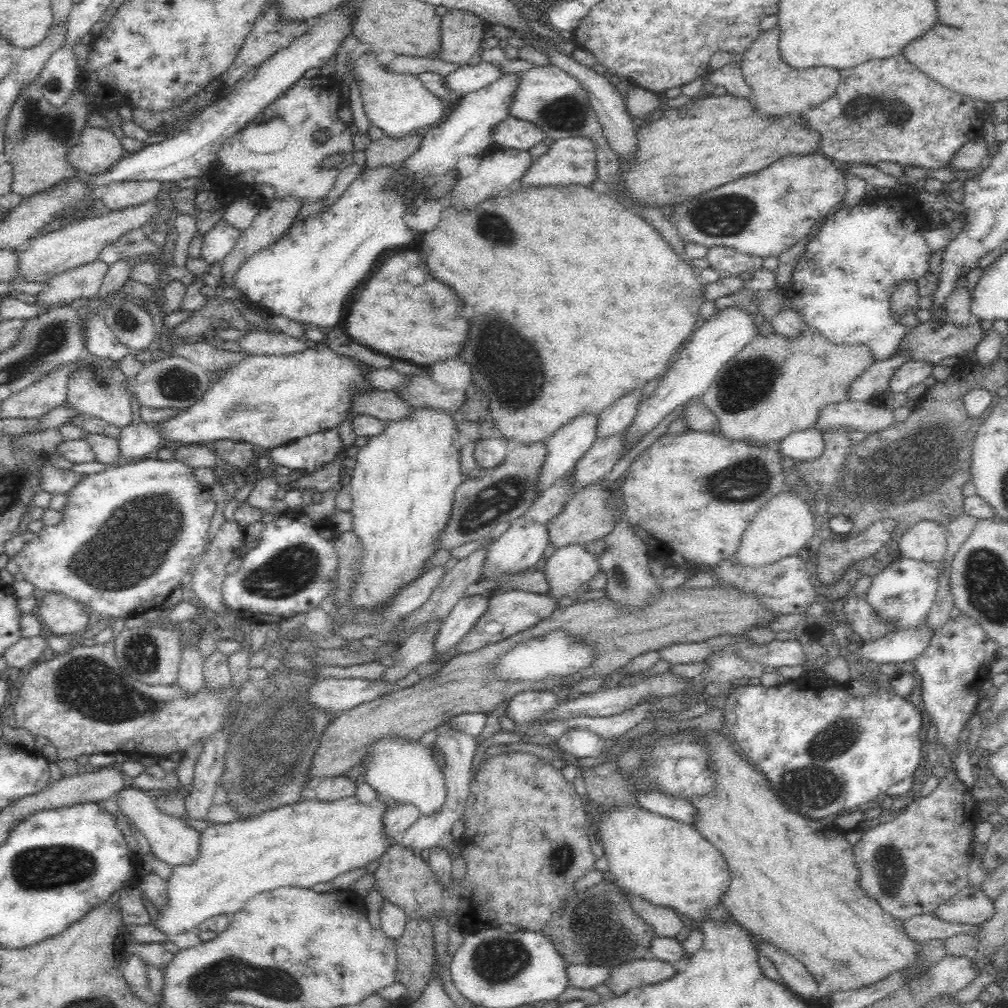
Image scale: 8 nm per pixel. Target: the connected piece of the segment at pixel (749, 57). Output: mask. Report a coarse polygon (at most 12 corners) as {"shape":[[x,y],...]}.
{"shape":[[780,27],[739,62],[762,114],[800,114],[828,100],[837,68],[792,68]]}

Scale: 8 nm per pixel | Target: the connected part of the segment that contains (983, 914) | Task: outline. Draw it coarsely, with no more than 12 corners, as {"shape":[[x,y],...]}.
{"shape":[[968,884],[933,913],[946,922],[981,925],[993,902]]}

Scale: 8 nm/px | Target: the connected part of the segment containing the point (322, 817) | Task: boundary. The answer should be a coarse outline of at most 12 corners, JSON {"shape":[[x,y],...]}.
{"shape":[[315,797],[210,824],[153,925],[379,860],[391,805]]}

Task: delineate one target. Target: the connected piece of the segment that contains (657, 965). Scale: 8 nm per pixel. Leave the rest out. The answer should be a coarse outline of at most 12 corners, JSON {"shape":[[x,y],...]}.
{"shape":[[632,960],[612,967],[603,984],[615,996],[672,979],[680,964]]}

